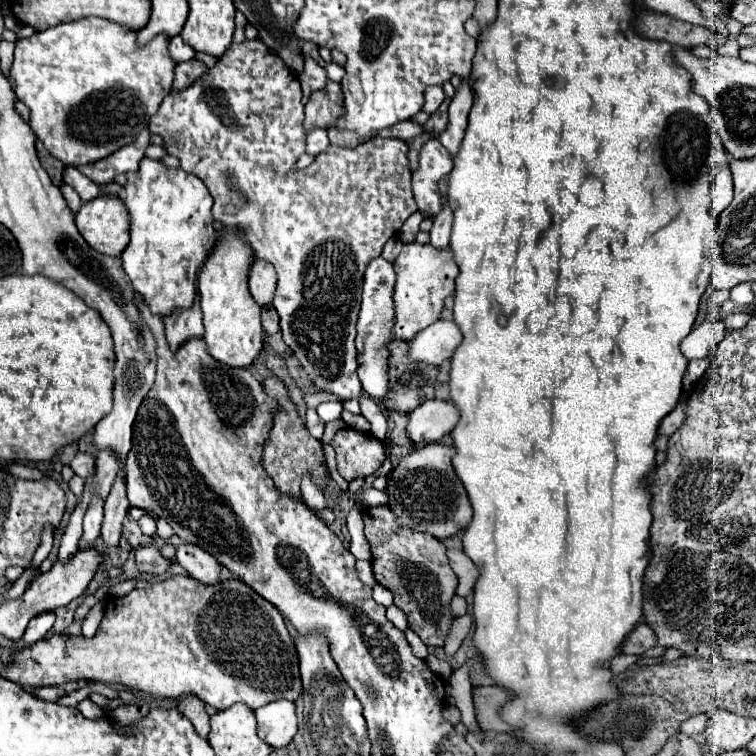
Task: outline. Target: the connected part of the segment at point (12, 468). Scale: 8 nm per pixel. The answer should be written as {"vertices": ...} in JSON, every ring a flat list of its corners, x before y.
{"vertices":[[20,463,8,465,4,471,10,473,10,475,14,475,14,477,18,477,18,479,42,479,42,477,44,477,38,469,26,467,26,465,20,465]]}

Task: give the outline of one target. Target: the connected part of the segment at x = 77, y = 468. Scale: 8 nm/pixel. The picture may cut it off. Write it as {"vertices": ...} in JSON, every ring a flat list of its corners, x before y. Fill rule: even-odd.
{"vertices":[[78,453,78,455,72,459,70,467,74,469,76,475,80,475,80,477,90,477,90,473,94,473,94,461,96,461,96,457,94,457,92,453]]}

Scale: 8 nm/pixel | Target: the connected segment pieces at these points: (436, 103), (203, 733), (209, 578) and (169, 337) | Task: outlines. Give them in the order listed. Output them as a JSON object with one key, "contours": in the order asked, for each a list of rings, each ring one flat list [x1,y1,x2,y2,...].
{"contours":[[[428,87,426,93,424,93,424,107,422,107,422,111,432,115,440,107,442,101,444,101,444,91,440,87]],[[184,695,178,703,178,709,182,709,182,713,192,721,192,725,200,737,208,737,210,723,208,723,208,713,206,713,204,701,200,701,194,695]],[[178,545,176,551,176,561,200,583,204,585,216,585,220,581,220,571,222,565,208,555,204,549,196,545]],[[198,297,190,309,176,309,172,315,164,317,164,333,170,349,178,349,178,345,190,337,202,337,204,325]]]}

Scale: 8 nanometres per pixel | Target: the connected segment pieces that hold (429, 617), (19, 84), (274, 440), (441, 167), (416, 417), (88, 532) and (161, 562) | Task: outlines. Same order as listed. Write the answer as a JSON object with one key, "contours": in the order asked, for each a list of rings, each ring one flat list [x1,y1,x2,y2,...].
{"contours":[[[364,507,362,515,366,525,364,533,372,547,376,581,394,593,394,605,408,615,410,629,426,645,442,647,454,621,450,601,458,587,458,579,448,565,446,547,428,533,402,529,388,507]],[[84,17,16,41,10,69,16,81,16,97,30,109,30,127,34,135,64,165,94,163,132,143,138,133,148,127,162,97,172,91,176,63,168,53,170,37,154,37,150,45,138,49,136,35,134,29,124,25,98,17]],[[268,377,268,379,264,381,264,391,266,391,270,397,274,397,274,399,278,399,278,401,282,403,282,409,280,409,280,413,278,413,276,419,274,419,274,427,272,427,274,431,270,433,270,443,264,447,262,465,264,465,266,473,274,479,276,487,278,487,282,493,286,493,286,495,290,495,290,497,294,497,294,499,300,497,300,481,302,481,302,475,304,475,306,471,312,471,314,483,322,489,322,487,326,485,326,481,328,481,326,469,322,467,322,443,316,441,316,439,306,431,302,419,298,417,298,413,296,413,292,401,290,401,290,393,288,393,286,385,284,385,278,377]],[[430,139,424,143,420,151,420,169,412,175,412,189,418,209,424,217,434,217,442,209,438,181,450,173,452,157,440,145,438,139]],[[424,401,408,413,408,435,412,443,434,443,448,435,458,423,458,409,452,401]],[[94,501,94,505,90,505,90,509,86,509,84,515,84,543,86,545,94,545,96,537,100,535,100,525,102,525,102,507,104,501]],[[152,545,136,547,135,560,140,574,154,573,154,575,162,575,174,565,174,561,162,557,160,549,156,549]]]}

